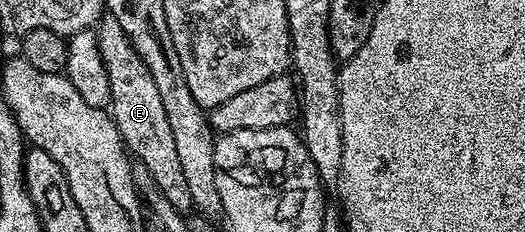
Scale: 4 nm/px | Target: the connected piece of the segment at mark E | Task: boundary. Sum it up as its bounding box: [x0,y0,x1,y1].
[95,16,194,214]

